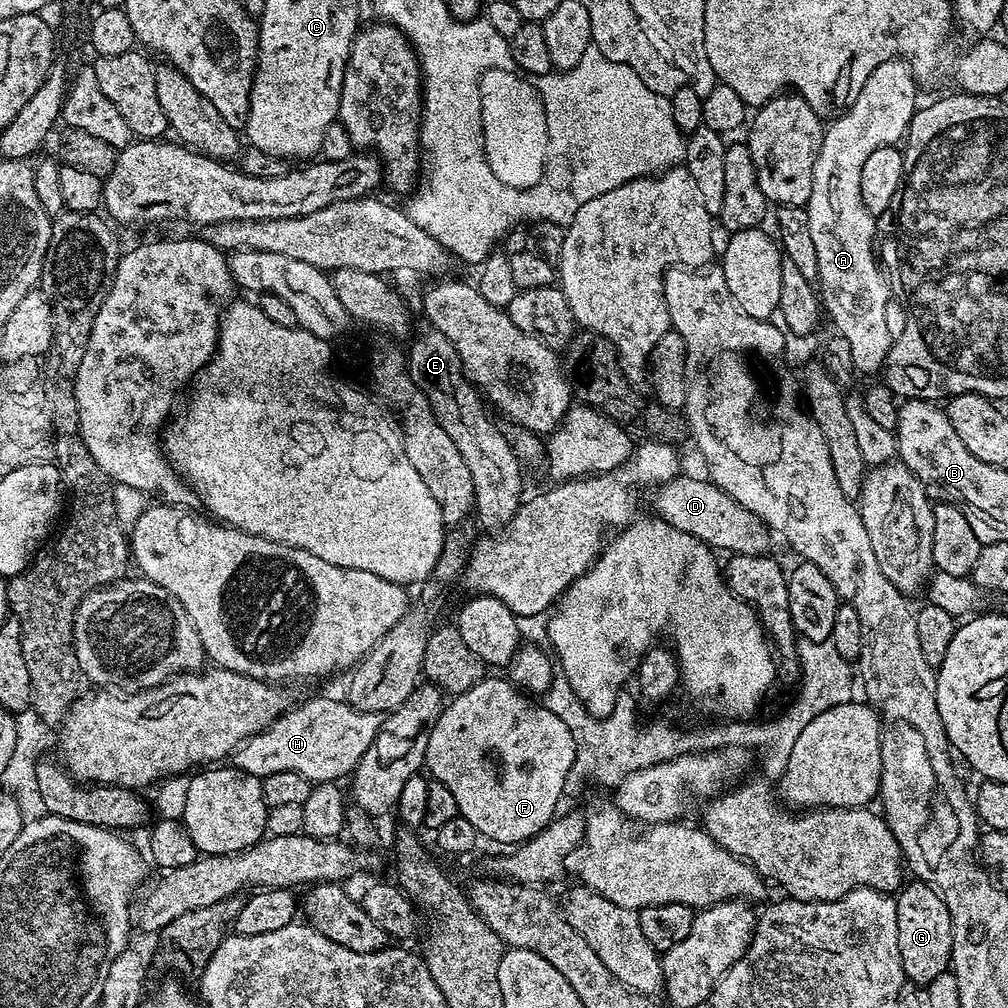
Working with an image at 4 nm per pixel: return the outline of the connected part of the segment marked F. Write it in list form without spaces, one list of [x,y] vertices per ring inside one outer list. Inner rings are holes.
[[[507,679],[480,680],[469,692],[453,696],[443,705],[440,717],[428,734],[424,751],[427,775],[442,782],[442,786],[454,794],[457,813],[464,816],[483,839],[485,836],[488,840],[508,844],[504,846],[522,844],[552,823],[560,798],[565,795],[563,782],[570,774],[575,758],[569,727],[557,714],[544,708],[543,703],[536,701],[535,704],[532,700],[535,699],[529,698]]]

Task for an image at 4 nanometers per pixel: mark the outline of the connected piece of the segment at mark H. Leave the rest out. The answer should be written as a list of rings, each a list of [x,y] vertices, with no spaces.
[[[316,696],[313,700],[304,700],[283,712],[270,727],[255,732],[249,740],[245,740],[234,753],[235,767],[242,769],[246,774],[266,777],[278,774],[282,770],[294,770],[294,774],[302,774],[302,778],[317,784],[340,782],[356,768],[356,763],[366,754],[366,750],[380,732],[381,713],[358,712],[347,702],[339,704],[328,696]]]

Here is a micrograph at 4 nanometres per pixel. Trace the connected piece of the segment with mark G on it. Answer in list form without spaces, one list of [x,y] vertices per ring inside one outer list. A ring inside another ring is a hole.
[[[913,879],[912,884],[905,883],[896,896],[896,909],[898,910],[898,954],[902,962],[905,977],[913,985],[928,984],[938,978],[943,972],[949,971],[952,963],[952,923],[950,910],[946,910],[946,902],[928,884]]]

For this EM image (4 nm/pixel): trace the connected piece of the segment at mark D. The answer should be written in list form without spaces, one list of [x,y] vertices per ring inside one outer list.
[[[681,474],[659,485],[656,492],[655,515],[670,526],[688,532],[713,550],[738,556],[758,556],[769,551],[769,529],[746,506],[722,491],[711,479],[699,480],[696,476]]]

